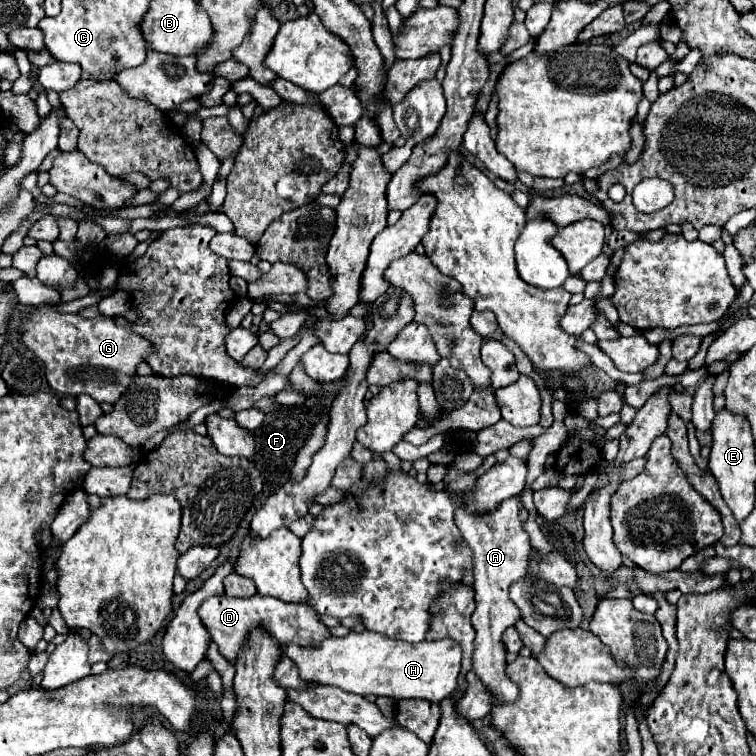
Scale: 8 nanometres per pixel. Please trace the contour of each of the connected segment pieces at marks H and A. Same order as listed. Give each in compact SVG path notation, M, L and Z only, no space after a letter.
M351 631L347 637L323 639L315 647L299 647L295 643L289 643L283 653L285 653L285 657L289 657L297 665L299 677L303 677L303 681L313 681L313 683L321 683L321 685L335 685L343 691L363 695L363 697L375 695L375 697L391 697L391 699L427 699L427 701L439 703L441 699L449 697L457 689L459 647L451 639L407 643L407 641L387 637L387 635L375 633L375 631L363 631L363 633Z
M522 493L503 501L503 505L495 513L487 513L487 515L467 513L463 509L461 499L453 497L455 507L457 507L455 523L461 535L465 537L465 541L469 543L473 551L473 559L475 559L473 577L475 577L477 607L475 607L475 613L471 615L471 623L473 623L473 629L477 631L477 639L475 639L475 653L473 653L473 671L491 689L491 693L495 695L495 701L507 701L507 703L519 697L519 689L505 675L507 651L503 649L501 635L509 625L513 625L519 619L519 609L515 609L515 603L509 599L509 585L525 577L527 549L531 549L529 535L523 531L521 521L517 517L519 507L521 507L519 505L521 497Z

